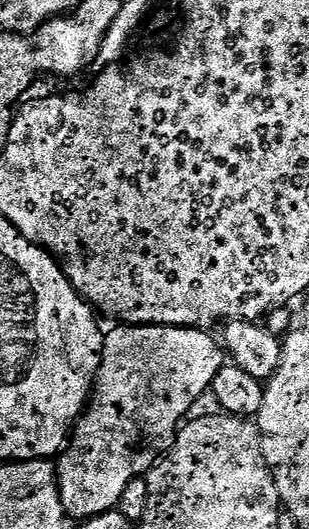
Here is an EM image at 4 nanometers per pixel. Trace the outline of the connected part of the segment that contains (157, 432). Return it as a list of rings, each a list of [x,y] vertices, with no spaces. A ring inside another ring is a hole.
[[[136,325],[137,327],[117,327],[113,332],[105,335],[105,346],[101,348],[101,364],[97,370],[97,377],[87,404],[87,410],[77,420],[71,438],[77,443],[161,443],[161,448],[168,451],[173,440],[182,426],[187,409],[195,403],[200,395],[206,394],[215,381],[215,373],[226,366],[227,359],[223,354],[223,347],[209,336],[210,332],[195,327],[163,327],[160,325]]]

